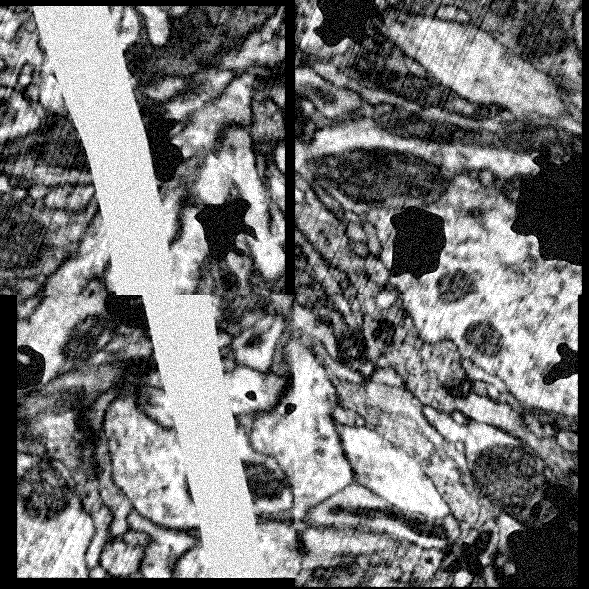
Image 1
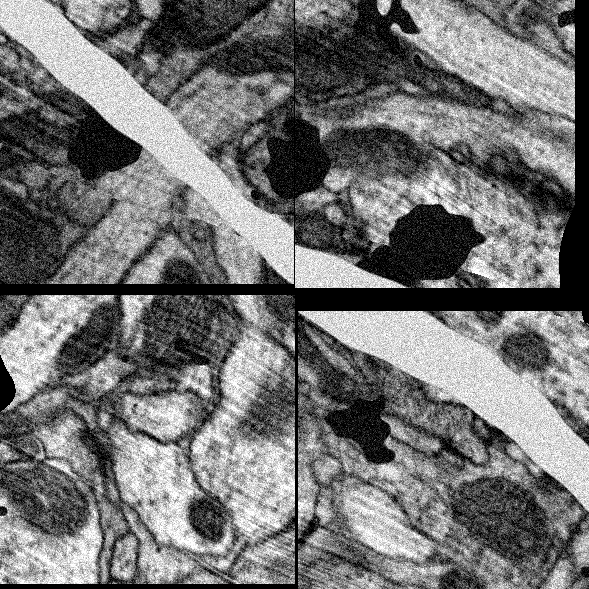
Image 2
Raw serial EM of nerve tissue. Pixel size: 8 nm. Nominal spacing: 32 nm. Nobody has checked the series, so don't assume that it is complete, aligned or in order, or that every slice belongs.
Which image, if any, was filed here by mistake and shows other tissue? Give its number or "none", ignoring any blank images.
none

